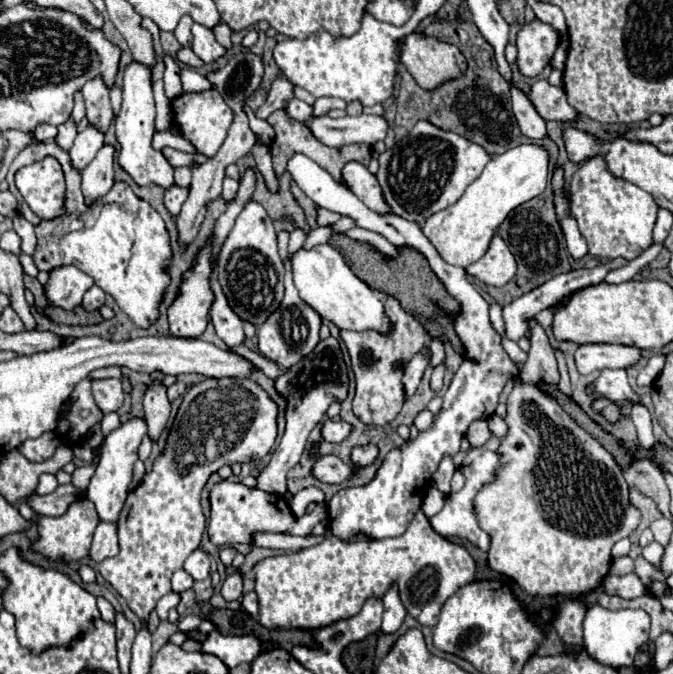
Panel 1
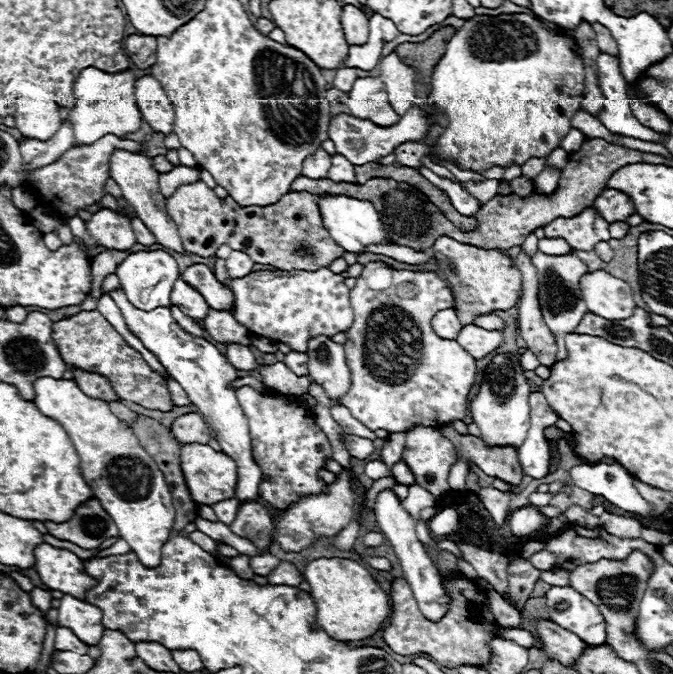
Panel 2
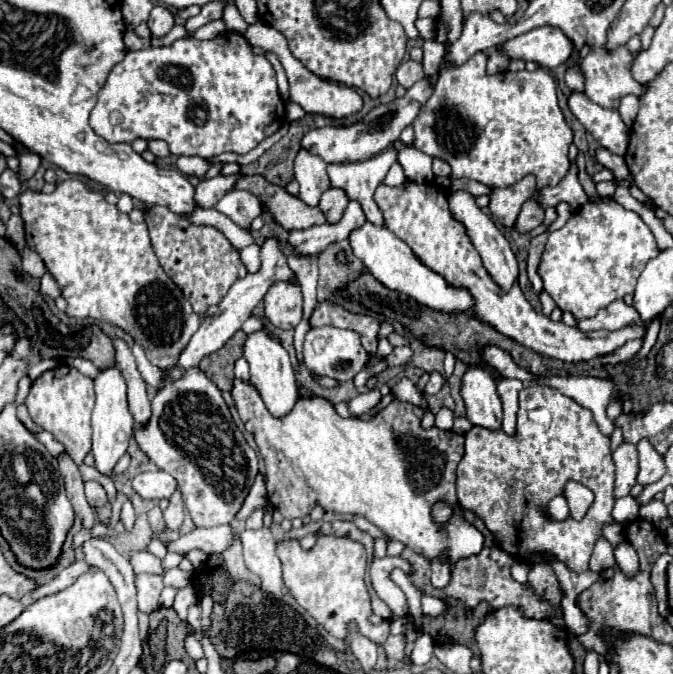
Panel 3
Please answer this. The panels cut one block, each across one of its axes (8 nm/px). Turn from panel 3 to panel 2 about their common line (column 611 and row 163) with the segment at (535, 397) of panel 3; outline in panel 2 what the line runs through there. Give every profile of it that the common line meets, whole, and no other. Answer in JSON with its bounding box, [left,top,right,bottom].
[429,14,584,172]

